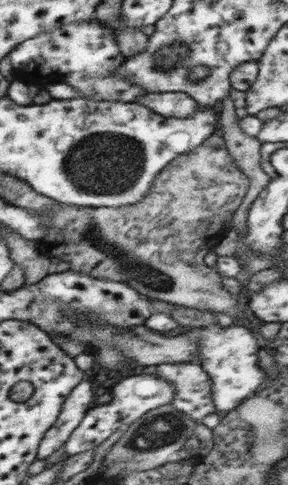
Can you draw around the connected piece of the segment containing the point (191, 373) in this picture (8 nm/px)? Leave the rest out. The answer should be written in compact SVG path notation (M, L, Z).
M161 363L155 369L155 374L166 379L178 391L176 399L169 403L173 408L198 420L217 413L211 376L200 363Z

